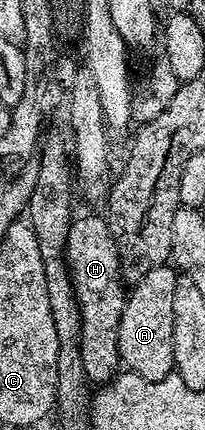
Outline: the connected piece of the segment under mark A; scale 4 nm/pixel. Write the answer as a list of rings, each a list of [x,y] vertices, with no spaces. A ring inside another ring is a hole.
[[[173,265],[157,266],[148,272],[126,295],[126,307],[120,318],[118,356],[121,365],[131,374],[139,374],[148,382],[164,380],[175,373],[172,330],[174,312],[172,298],[176,296],[179,275]]]

